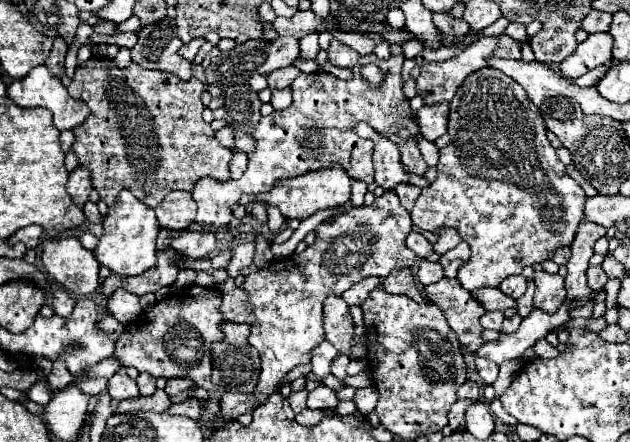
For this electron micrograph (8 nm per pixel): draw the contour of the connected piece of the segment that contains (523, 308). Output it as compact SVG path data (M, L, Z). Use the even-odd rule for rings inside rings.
M528 281L528 291L517 299L517 314L525 318L533 310L534 281Z

